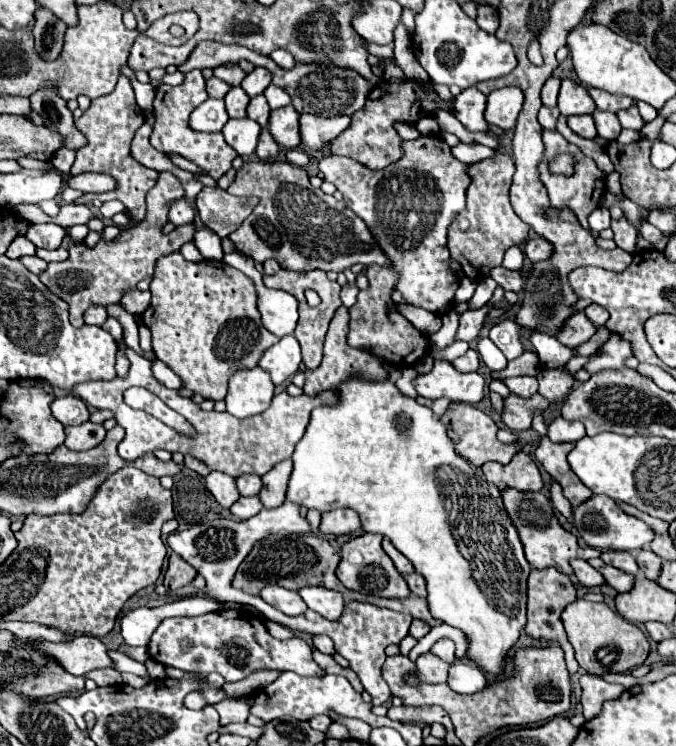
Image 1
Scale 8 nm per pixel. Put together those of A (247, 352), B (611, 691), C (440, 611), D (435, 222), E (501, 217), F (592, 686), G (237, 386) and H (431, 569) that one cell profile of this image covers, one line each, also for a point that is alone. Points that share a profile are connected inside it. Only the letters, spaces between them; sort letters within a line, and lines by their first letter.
A
B F
C H
D
E
G

